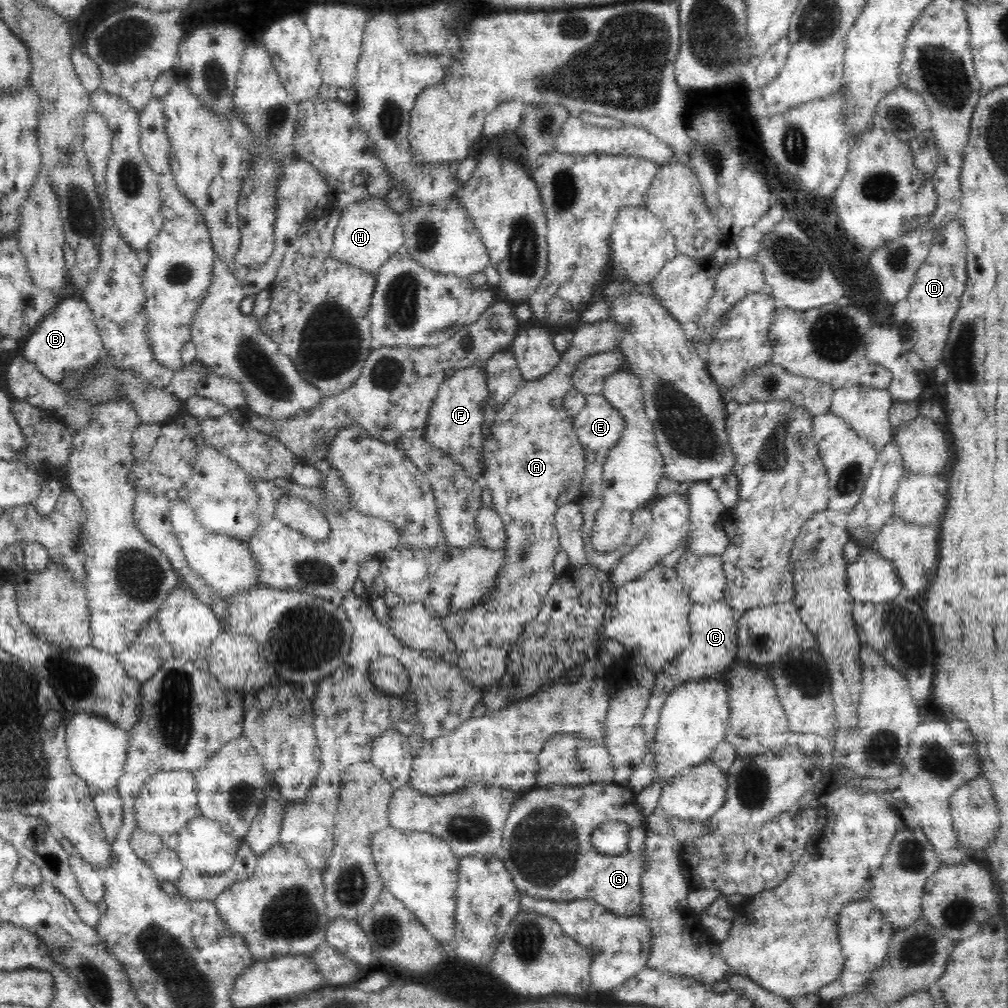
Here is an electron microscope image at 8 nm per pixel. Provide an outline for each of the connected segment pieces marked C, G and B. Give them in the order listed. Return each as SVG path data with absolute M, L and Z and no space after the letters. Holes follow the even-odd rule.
M714 601L712 603L695 603L690 610L691 641L684 648L684 652L674 660L672 664L680 666L670 666L666 670L659 670L653 688L653 694L650 698L648 708L646 708L642 726L645 732L645 739L648 746L655 742L658 721L661 715L663 704L667 702L666 696L678 685L688 680L700 680L702 678L712 678L722 674L722 670L727 671L737 660L737 621L739 613L736 612L727 602Z
M615 782L588 783L585 785L548 785L515 800L503 828L502 859L513 876L521 894L544 898L552 902L594 900L607 912L618 917L644 916L642 909L642 875L648 862L645 855L647 820L637 805L637 795L628 786ZM624 821L628 825L628 850L622 854L599 853L592 844L592 833L605 822Z
M82 297L63 298L35 328L22 348L22 356L34 363L44 377L58 386L62 386L78 369L94 365L100 356L106 356L106 352L93 311Z

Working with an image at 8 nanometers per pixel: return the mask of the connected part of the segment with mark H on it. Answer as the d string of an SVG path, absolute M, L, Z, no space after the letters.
M387 195L360 199L341 211L335 232L332 256L368 272L379 272L380 266L396 254L404 242L403 225L398 214L387 203Z

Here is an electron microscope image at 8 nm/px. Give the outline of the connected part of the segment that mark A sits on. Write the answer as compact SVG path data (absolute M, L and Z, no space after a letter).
M611 317L592 324L586 322L577 329L569 347L561 353L558 366L538 380L525 382L499 409L496 421L490 428L491 435L483 440L485 464L482 483L491 491L495 511L505 526L506 565L501 568L489 599L482 601L473 609L450 613L442 618L442 625L448 631L450 641L454 643L458 652L477 649L484 645L508 648L522 634L524 626L539 613L544 596L555 581L552 566L557 556L562 553L554 516L562 504L573 501L581 494L581 483L585 475L584 448L563 405L566 394L573 387L572 372L578 360L582 360L582 356L620 351L622 337L621 326Z

